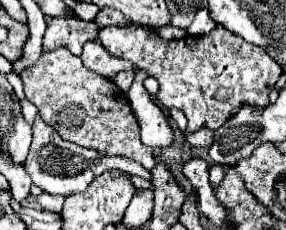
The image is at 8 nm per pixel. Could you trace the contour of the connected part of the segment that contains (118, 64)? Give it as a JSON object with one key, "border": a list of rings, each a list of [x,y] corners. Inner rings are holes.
{"border":[[[86,42],[84,44],[84,52],[82,52],[82,62],[86,68],[112,78],[116,72],[120,70],[132,70],[134,72],[134,64],[122,58],[114,58],[112,54],[108,54],[100,42]]]}

